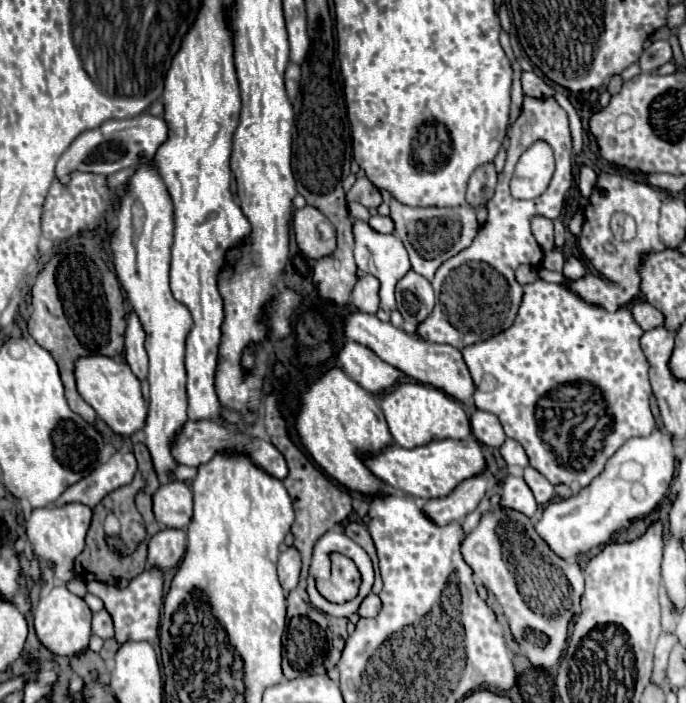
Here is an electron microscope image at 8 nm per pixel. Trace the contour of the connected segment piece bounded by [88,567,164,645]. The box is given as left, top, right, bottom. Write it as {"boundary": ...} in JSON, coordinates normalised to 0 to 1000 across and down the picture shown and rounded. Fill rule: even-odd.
{"boundary":[[[213,807],[201,821],[195,821],[184,838],[169,838],[163,832],[152,832],[146,826],[131,826],[128,841],[143,846],[152,855],[155,869],[166,881],[166,908],[173,916],[184,912],[224,912],[230,906],[230,881],[236,863],[236,835],[239,835],[239,812],[230,807]]]}

